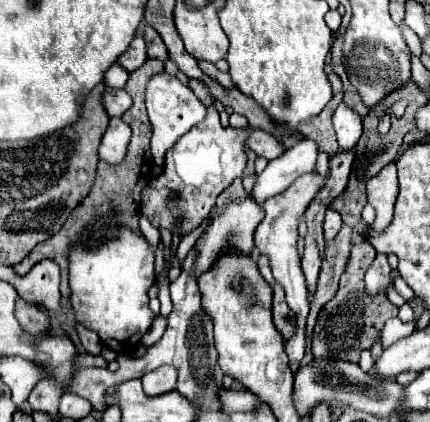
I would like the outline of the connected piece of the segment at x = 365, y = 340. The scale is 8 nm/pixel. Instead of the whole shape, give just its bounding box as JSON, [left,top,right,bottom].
[313,242,397,362]

